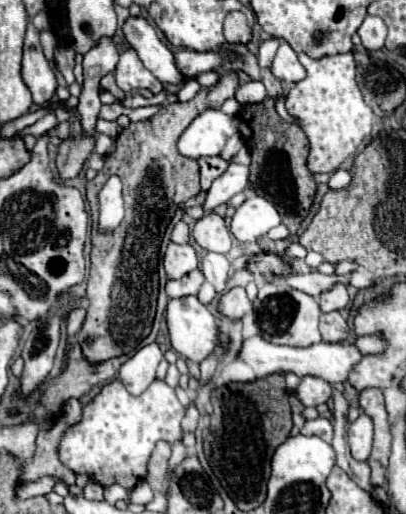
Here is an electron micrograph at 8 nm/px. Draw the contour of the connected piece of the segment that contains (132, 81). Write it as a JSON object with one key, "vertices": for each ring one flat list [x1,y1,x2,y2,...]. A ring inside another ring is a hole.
{"vertices":[[129,48,121,54,117,70,115,70,115,80,117,80,117,86,125,94,129,94,137,88,147,88,153,94,159,94,163,90,161,82,157,82,157,78,143,66,143,62,139,60,139,56,133,48]]}

